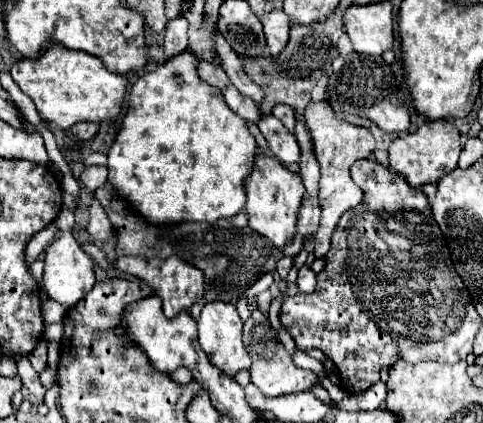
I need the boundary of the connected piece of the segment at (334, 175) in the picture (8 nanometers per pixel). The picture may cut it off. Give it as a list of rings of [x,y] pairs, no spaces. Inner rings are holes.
[[[322,99],[318,103],[310,101],[306,111],[304,111],[304,119],[306,119],[306,125],[308,125],[310,133],[312,133],[314,151],[316,151],[318,163],[320,163],[320,171],[322,171],[322,177],[320,177],[322,219],[320,219],[320,227],[318,227],[318,231],[314,235],[314,239],[316,239],[314,253],[316,253],[316,257],[324,257],[328,253],[328,249],[330,249],[330,237],[336,231],[336,225],[338,225],[340,217],[348,209],[354,209],[356,205],[362,203],[364,193],[352,181],[350,167],[358,159],[368,159],[372,155],[374,147],[376,147],[376,141],[374,141],[374,135],[368,129],[352,125],[352,123],[348,123],[344,119],[338,119],[326,99]]]

